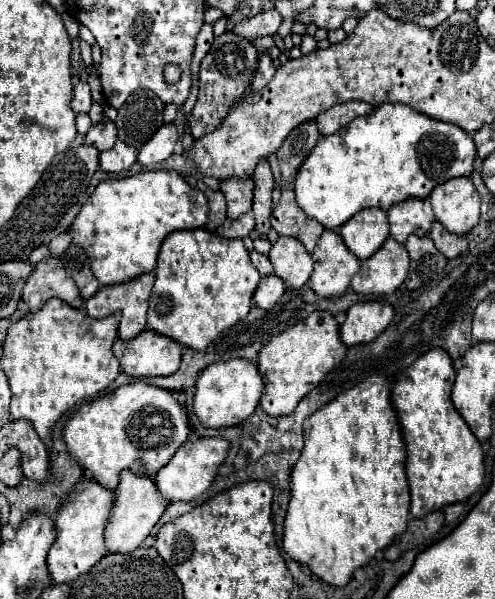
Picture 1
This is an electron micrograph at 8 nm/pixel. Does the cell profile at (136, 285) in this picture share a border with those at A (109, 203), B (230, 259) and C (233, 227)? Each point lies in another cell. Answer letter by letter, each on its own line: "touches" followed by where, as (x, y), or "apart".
A: touches (127, 281)
B: touches (148, 300)
C: apart

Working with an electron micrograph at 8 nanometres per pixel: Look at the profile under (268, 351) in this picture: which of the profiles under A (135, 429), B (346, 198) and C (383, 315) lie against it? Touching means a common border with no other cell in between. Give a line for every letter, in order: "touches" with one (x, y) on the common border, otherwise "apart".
A: apart
B: apart
C: touches (341, 338)

